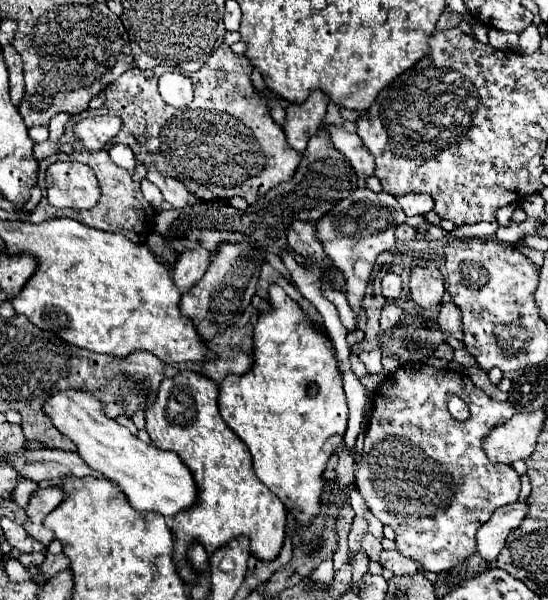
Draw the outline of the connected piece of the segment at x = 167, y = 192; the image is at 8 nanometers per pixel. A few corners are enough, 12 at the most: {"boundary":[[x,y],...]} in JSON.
{"boundary":[[153,164],[153,182],[173,208],[195,204],[197,198],[177,180],[163,176]]}

